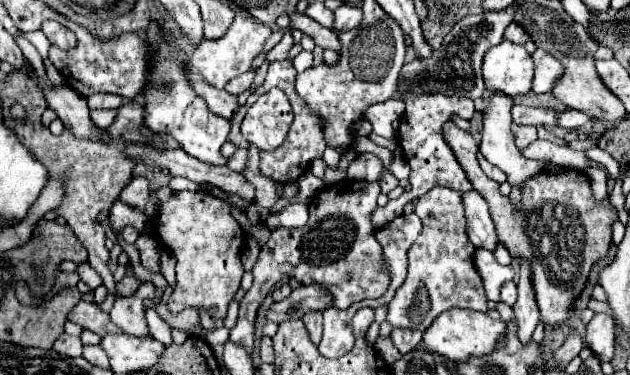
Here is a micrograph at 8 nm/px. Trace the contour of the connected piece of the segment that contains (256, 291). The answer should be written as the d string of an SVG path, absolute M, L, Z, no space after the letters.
M345 180L333 186L325 186L309 202L309 220L303 228L277 228L271 232L265 248L261 250L257 264L253 266L253 286L241 300L237 326L231 330L229 340L243 346L249 356L253 354L255 318L261 302L283 278L299 278L301 284L323 284L335 296L335 308L349 308L353 302L365 298L379 298L387 286L389 276L379 270L383 250L375 240L371 214L377 208L379 182Z

